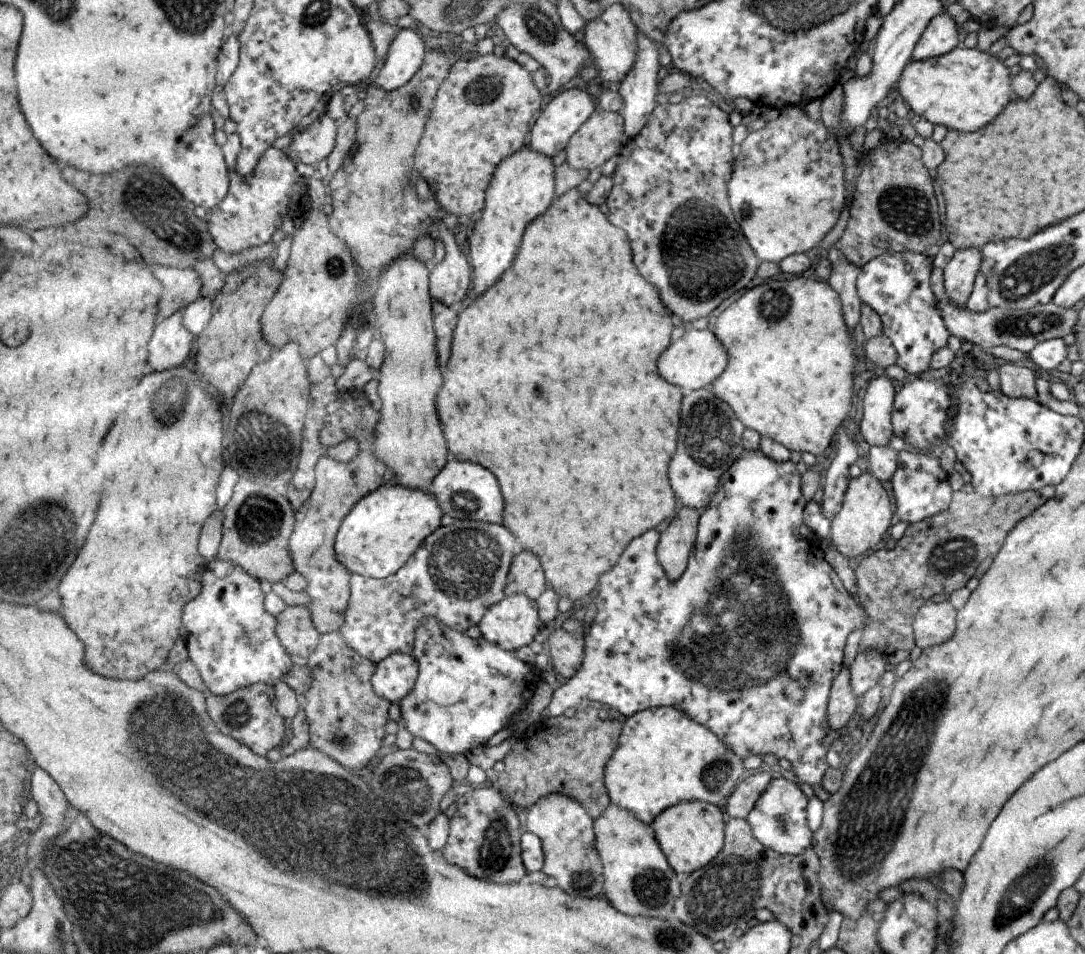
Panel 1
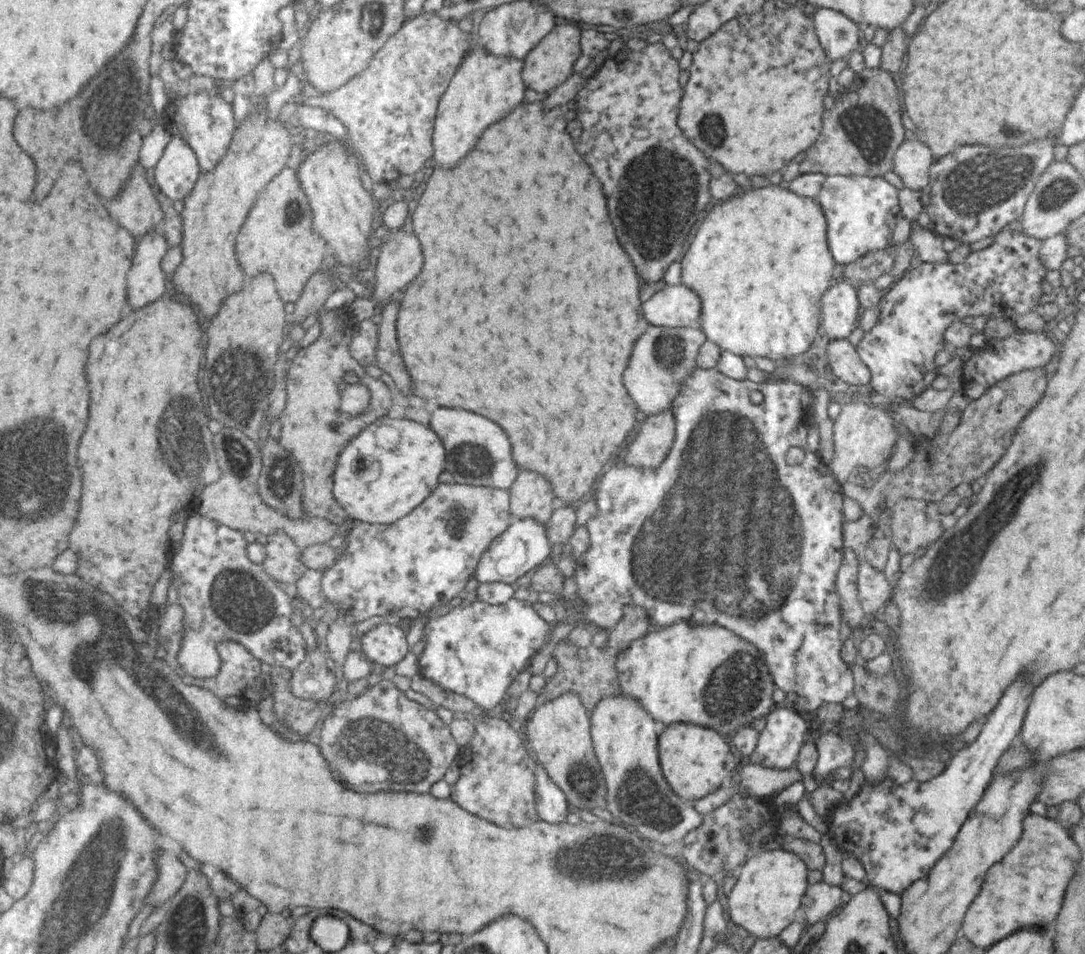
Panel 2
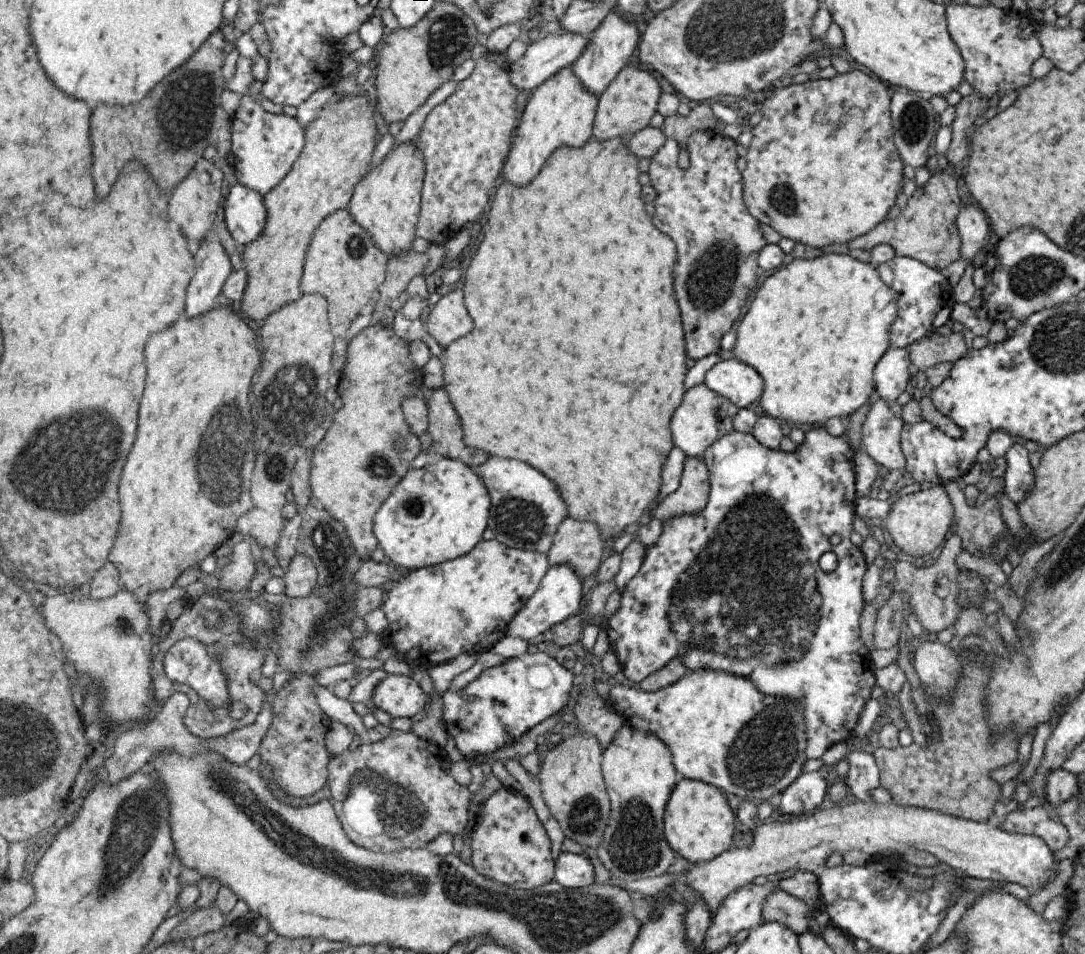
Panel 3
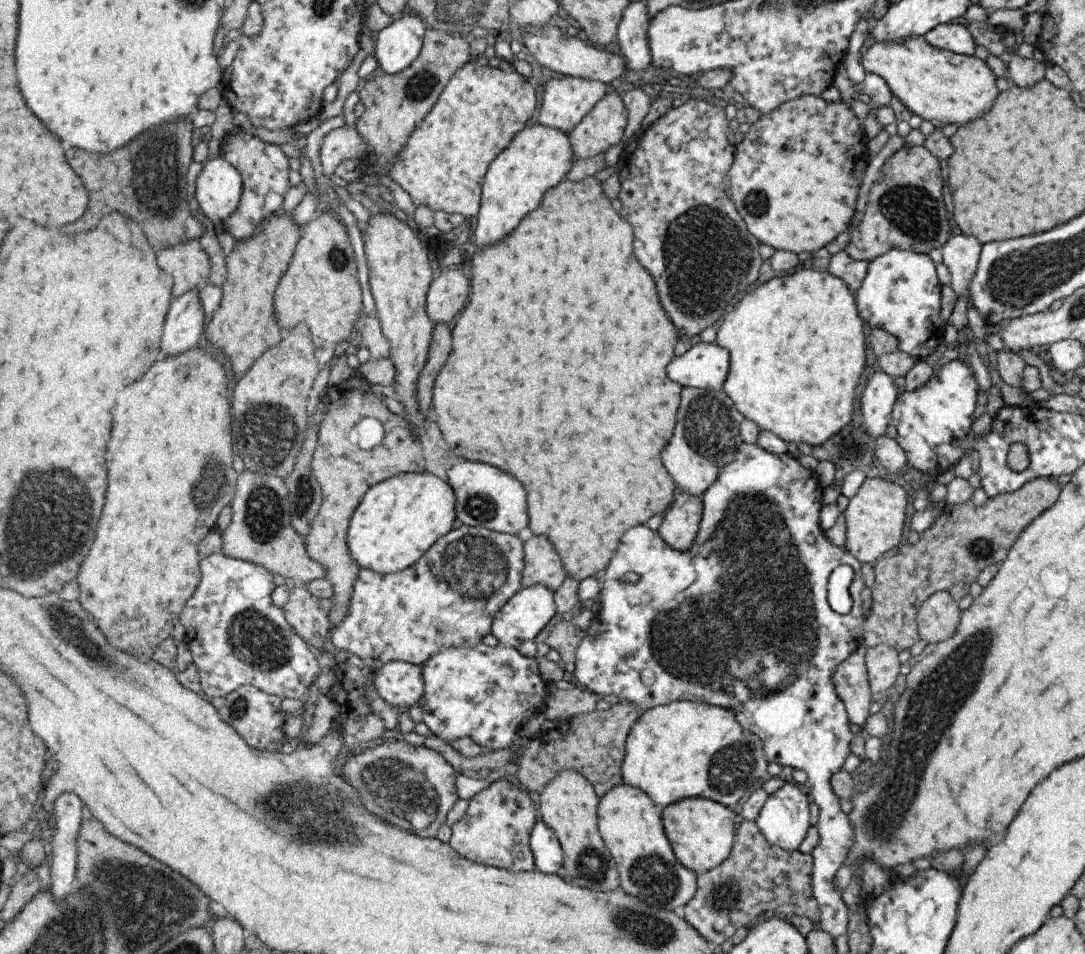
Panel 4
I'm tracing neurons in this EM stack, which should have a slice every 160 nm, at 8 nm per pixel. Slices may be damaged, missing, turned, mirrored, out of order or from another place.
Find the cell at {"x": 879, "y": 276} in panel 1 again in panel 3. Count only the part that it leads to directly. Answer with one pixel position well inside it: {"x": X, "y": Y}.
{"x": 925, "y": 300}

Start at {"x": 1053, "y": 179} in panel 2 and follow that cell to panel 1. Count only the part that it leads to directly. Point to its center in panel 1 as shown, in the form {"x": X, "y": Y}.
{"x": 1020, "y": 330}

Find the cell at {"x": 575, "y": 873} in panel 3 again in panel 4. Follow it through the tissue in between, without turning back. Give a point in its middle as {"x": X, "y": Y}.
{"x": 544, "y": 844}

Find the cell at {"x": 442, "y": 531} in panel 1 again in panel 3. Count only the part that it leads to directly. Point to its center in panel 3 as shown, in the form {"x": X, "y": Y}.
{"x": 464, "y": 606}

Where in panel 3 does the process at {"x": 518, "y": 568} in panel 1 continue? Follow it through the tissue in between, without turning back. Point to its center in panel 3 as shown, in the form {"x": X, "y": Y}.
{"x": 578, "y": 544}

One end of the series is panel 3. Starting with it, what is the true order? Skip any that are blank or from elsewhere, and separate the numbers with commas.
3, 2, 4, 1

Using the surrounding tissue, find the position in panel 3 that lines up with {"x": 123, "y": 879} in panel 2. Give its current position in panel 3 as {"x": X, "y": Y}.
{"x": 124, "y": 904}

